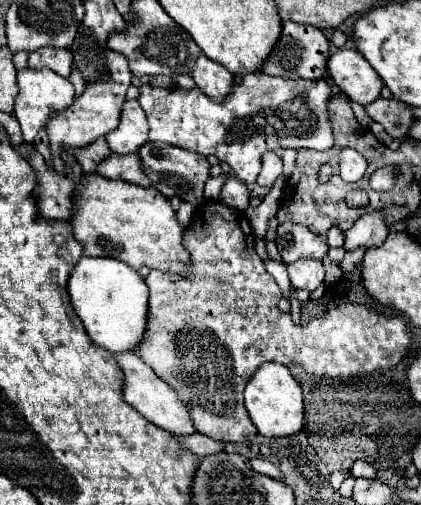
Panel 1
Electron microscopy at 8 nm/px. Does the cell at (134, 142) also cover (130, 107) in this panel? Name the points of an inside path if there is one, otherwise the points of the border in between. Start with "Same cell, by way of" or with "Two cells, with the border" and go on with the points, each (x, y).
Same cell, by way of (125, 125)

